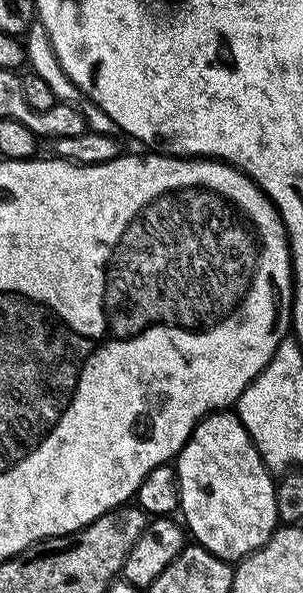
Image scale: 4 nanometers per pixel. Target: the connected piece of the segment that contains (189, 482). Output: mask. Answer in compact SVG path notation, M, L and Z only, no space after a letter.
M222 410L204 416L189 435L189 441L181 447L181 453L175 457L175 467L181 499L179 512L180 515L185 515L184 527L198 545L219 559L228 562L244 559L263 547L279 527L274 473L266 468L259 450L253 445L253 439L247 434L236 411Z

